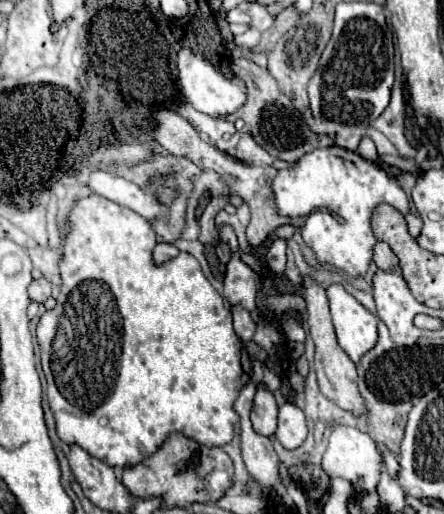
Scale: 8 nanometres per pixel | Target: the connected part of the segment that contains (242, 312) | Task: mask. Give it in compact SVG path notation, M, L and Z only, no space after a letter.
M234 305L234 307L232 307L232 317L234 317L234 329L236 329L236 335L238 335L244 343L252 341L256 323L250 319L250 313L248 313L246 309L242 309L240 305Z

